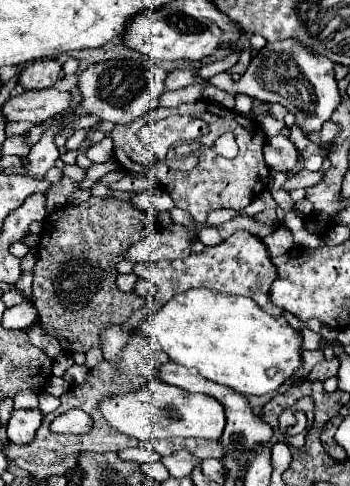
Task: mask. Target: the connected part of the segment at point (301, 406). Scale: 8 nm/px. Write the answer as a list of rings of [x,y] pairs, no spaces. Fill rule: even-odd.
[[[304,396],[304,398],[300,398],[294,406],[292,406],[296,412],[298,410],[302,410],[302,412],[306,412],[306,416],[308,416],[308,426],[312,424],[312,410],[314,410],[314,400],[310,398],[310,396]]]

